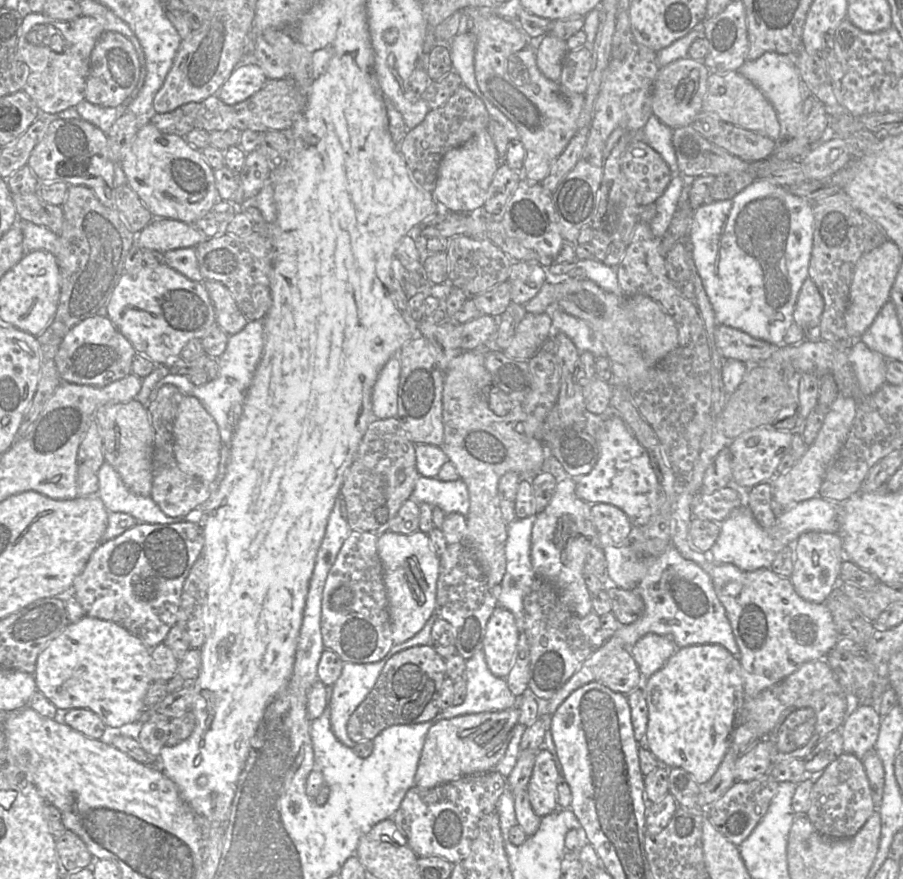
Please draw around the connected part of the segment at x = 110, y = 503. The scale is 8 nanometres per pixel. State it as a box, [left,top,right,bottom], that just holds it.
[97,462,202,524]

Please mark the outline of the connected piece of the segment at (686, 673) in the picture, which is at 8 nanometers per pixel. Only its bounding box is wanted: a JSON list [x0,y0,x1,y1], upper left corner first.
[639,644,746,785]

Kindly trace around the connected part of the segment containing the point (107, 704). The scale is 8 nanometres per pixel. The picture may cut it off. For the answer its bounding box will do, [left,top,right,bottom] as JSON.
[34,616,153,728]

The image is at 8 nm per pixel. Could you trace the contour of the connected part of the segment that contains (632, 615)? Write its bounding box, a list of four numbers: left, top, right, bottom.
[607,586,645,625]

